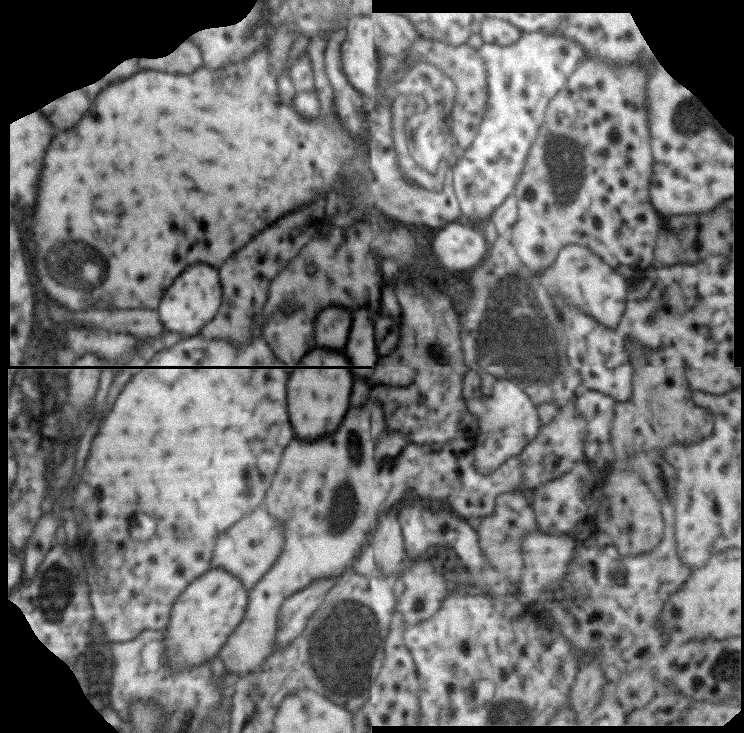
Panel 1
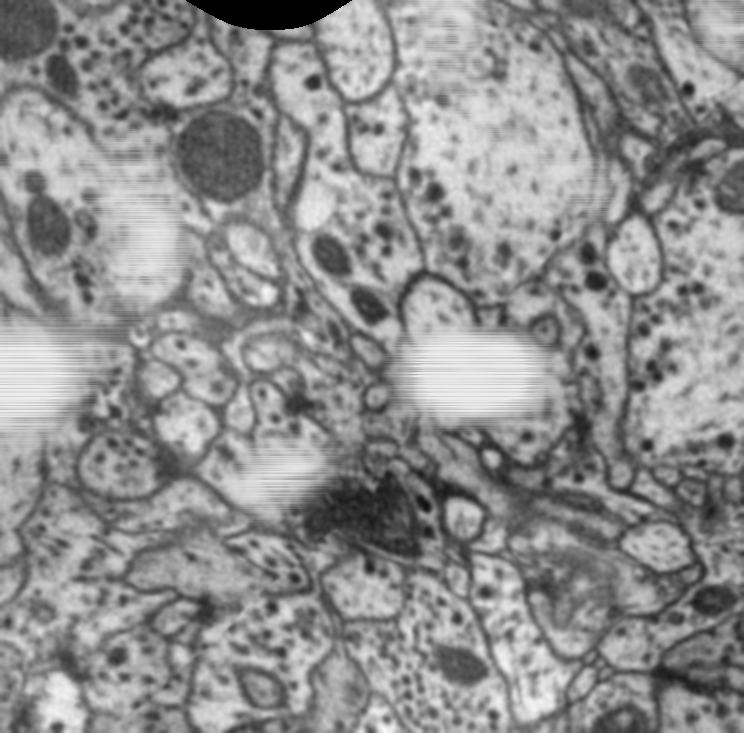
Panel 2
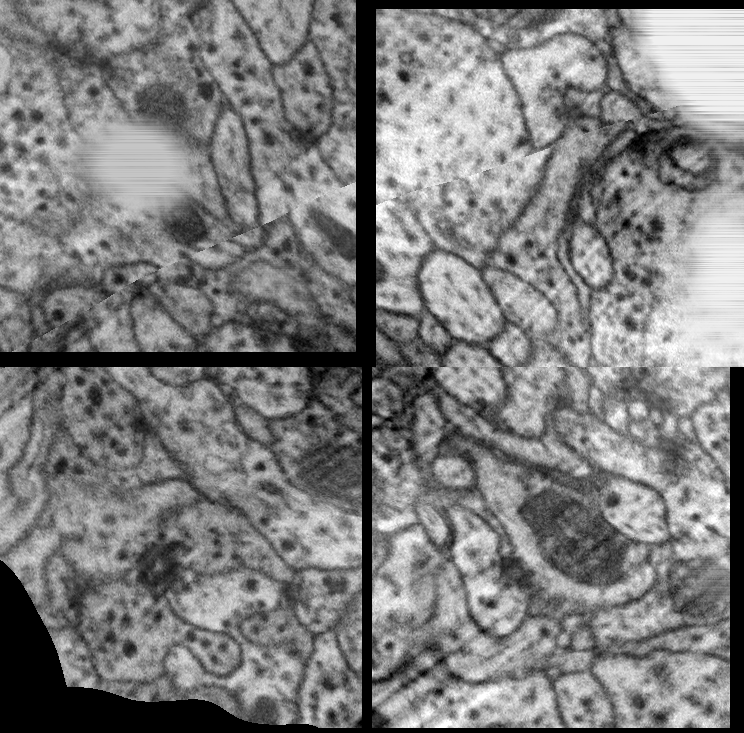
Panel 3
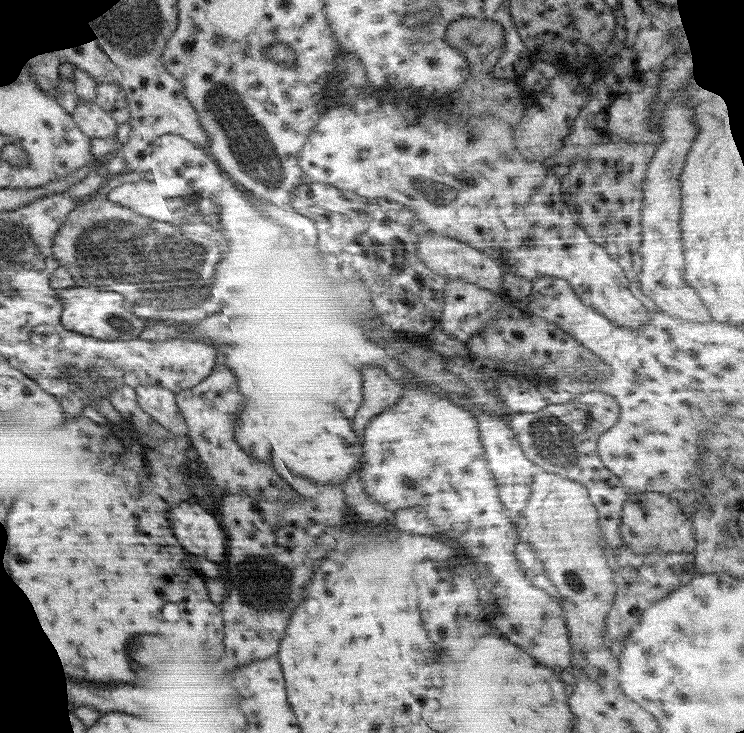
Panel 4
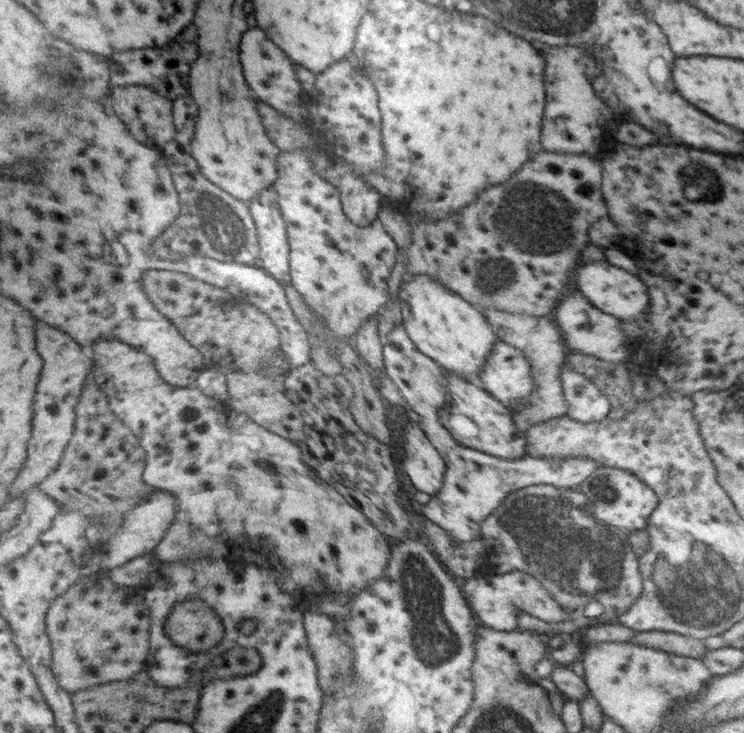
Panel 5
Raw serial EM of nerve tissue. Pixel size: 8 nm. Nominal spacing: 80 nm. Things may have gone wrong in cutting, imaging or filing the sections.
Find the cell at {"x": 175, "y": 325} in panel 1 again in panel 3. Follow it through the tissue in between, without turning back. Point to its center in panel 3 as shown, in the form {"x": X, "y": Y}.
{"x": 590, "y": 256}

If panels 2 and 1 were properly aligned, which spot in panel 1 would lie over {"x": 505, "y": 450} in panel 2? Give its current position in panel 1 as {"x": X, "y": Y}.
{"x": 376, "y": 261}

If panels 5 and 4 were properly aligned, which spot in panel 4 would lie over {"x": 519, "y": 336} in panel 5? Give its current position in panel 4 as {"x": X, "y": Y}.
{"x": 243, "y": 467}

